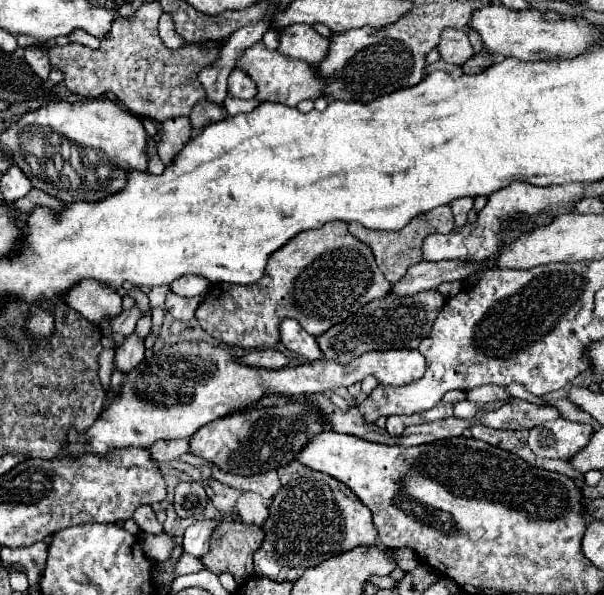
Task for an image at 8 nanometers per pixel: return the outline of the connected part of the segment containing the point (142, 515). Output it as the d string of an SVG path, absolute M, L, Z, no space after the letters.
M149 505L139 507L139 509L135 511L135 515L133 515L133 521L135 521L135 523L139 525L139 529L145 531L145 533L151 533L151 535L161 535L161 533L165 533L165 531L163 531L163 525L155 519L155 511L153 511Z

